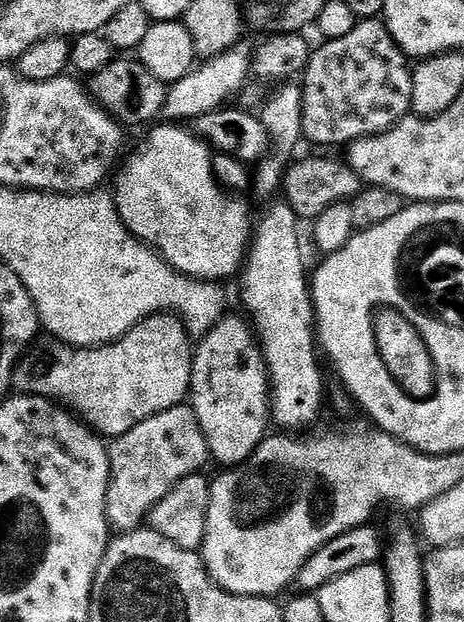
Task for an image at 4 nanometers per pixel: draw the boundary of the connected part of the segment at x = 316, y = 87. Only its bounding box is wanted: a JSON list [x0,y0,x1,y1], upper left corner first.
[303,18,413,147]

